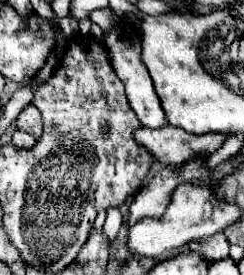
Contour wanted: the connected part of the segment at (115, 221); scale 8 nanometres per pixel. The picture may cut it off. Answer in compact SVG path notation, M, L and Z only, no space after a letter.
M110 208L108 210L108 218L106 218L106 224L104 224L104 232L108 234L108 238L110 238L110 242L114 240L114 228L120 228L122 226L122 214L120 214L120 210L118 208Z

